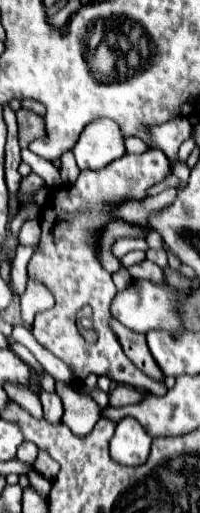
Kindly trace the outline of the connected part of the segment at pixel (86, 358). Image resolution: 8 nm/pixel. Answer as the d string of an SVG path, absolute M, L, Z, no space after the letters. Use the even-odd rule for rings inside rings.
M146 151L142 155L122 155L120 159L112 161L106 169L100 171L82 171L78 181L70 187L62 187L56 189L48 203L44 205L42 211L42 239L38 243L36 253L30 259L28 265L28 273L42 281L54 295L56 305L44 313L38 313L34 319L34 337L36 341L46 347L50 353L54 353L56 357L60 357L70 369L72 373L72 383L80 385L90 373L94 375L106 375L116 383L122 385L130 385L142 391L148 391L152 395L164 395L168 389L164 385L164 381L156 381L152 377L148 377L146 373L142 373L140 369L134 367L134 363L124 355L122 347L118 345L118 339L114 337L114 333L110 333L108 321L110 321L110 301L114 299L116 287L112 283L110 273L106 273L98 259L96 259L96 249L98 249L98 237L100 237L100 229L112 221L112 211L116 207L116 203L136 197L136 199L144 199L146 197L146 189L152 187L154 183L158 183L158 179L166 177L166 159L160 151ZM156 163L158 171L156 171ZM92 237L92 245L86 245ZM62 241L70 241L72 247L62 247ZM84 305L90 305L94 315L94 331L98 333L96 343L86 343L84 337L78 333L76 329L76 313L78 309L82 309Z

